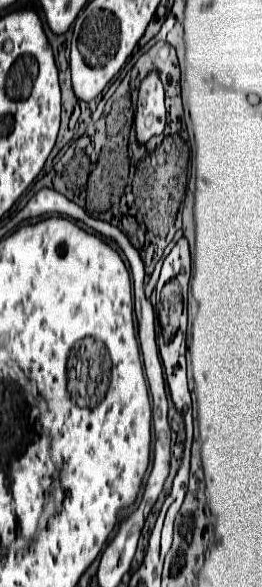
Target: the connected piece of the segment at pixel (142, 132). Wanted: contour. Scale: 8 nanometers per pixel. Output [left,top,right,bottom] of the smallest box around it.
[135,71,167,143]

